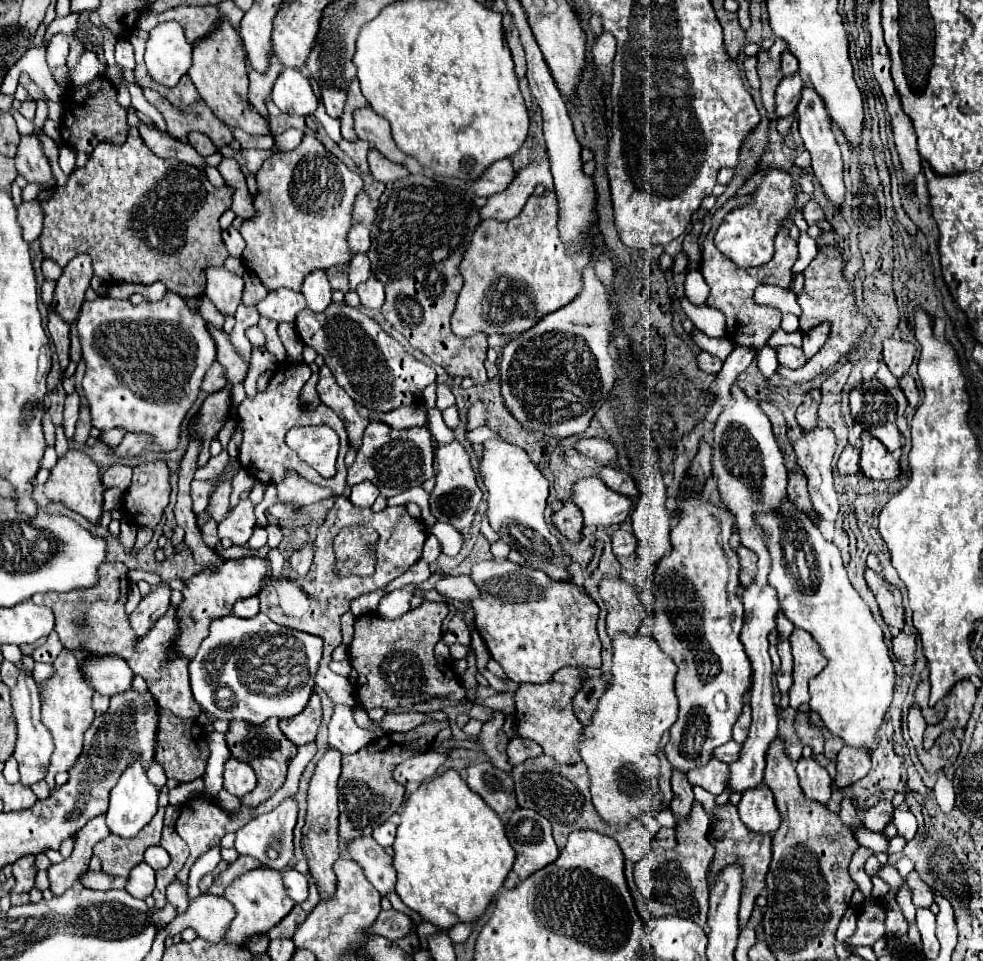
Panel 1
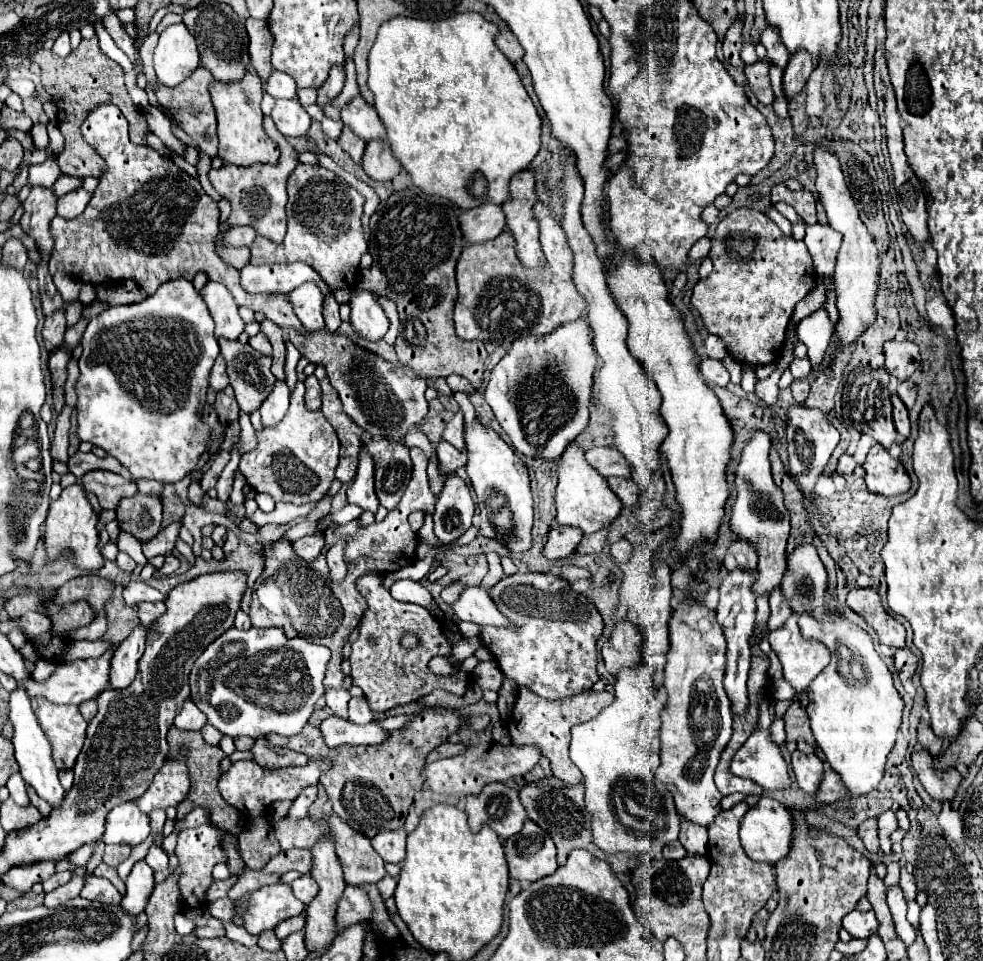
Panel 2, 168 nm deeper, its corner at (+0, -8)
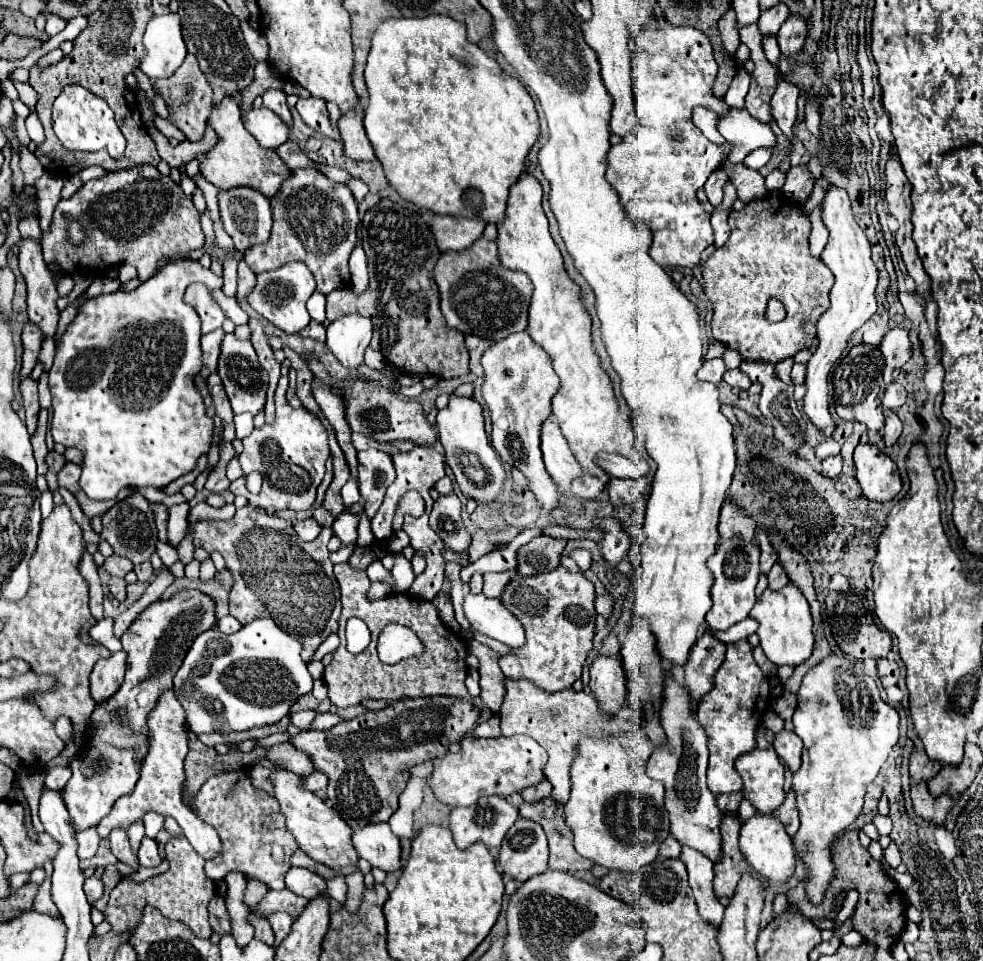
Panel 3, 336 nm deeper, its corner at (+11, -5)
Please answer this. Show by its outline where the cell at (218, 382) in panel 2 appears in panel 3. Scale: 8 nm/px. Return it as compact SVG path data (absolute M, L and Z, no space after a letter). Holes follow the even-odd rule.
M213 330L211 334L201 336L201 348L203 348L203 364L209 368L209 372L217 370L217 360L219 360L219 348L223 340L223 330Z

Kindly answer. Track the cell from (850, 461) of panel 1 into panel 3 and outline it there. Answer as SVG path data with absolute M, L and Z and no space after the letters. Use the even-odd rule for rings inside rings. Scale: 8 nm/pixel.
M827 456L823 460L821 474L827 478L835 478L835 476L839 476L839 472L841 472L841 456Z

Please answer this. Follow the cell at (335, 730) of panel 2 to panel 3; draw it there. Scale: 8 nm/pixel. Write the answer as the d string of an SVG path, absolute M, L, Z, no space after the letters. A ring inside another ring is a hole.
M305 710L305 712L293 712L293 714L289 714L289 718L291 718L291 722L293 722L297 728L309 730L309 724L313 722L315 712L311 712L311 710Z

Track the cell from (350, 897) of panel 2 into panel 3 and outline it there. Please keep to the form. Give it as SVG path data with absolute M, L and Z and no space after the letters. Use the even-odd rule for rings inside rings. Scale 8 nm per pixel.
M335 876L331 880L327 880L327 894L331 898L335 898L337 902L345 902L345 894L347 894L347 884L343 880L343 876Z

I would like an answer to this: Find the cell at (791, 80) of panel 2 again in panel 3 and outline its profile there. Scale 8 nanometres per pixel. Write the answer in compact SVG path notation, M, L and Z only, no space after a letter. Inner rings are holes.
M789 14L787 22L783 22L783 26L777 34L777 42L779 42L779 48L781 48L783 56L789 56L789 58L795 56L803 48L805 36L807 36L805 16Z

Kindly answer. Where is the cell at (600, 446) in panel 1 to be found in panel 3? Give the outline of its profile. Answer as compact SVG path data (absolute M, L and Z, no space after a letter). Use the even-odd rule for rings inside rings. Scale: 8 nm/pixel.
M599 454L597 462L603 470L609 470L609 474L613 474L615 478L645 478L649 468L647 462L631 462L619 454Z

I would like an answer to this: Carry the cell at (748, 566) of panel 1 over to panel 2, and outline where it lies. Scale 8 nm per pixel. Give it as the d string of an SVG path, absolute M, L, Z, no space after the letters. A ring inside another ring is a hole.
M734 541L724 557L724 567L728 571L734 569L754 569L756 567L756 551L752 545L744 545L744 541Z

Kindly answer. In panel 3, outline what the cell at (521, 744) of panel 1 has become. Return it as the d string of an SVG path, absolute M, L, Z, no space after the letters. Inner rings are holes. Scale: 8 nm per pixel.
M543 780L543 782L541 782L539 786L535 786L535 788L525 788L525 790L521 792L521 796L523 796L525 802L539 802L539 800L551 796L551 784L549 784L549 780Z

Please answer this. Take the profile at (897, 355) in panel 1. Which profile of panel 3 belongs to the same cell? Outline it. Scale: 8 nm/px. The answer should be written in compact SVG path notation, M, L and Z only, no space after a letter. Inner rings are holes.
M905 328L889 330L881 340L881 352L889 368L901 368L911 358L911 342Z

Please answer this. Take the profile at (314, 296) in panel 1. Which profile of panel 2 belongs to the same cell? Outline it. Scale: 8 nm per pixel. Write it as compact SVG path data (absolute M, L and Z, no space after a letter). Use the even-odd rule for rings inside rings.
M304 283L304 285L296 287L294 291L290 291L288 295L290 295L294 311L306 331L316 331L316 329L324 327L324 317L322 317L324 297L314 283Z

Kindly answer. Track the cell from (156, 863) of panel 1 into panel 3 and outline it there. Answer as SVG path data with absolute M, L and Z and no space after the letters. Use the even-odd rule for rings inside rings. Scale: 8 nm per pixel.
M147 836L143 838L137 856L139 856L141 866L145 866L145 868L147 868L147 866L159 866L159 864L161 864L159 850L157 850L157 844L155 844L153 838L147 838Z

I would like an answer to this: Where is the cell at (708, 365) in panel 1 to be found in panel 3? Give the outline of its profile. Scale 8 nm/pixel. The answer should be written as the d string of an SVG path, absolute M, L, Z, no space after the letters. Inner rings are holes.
M713 358L713 360L705 360L703 368L697 372L697 376L705 382L713 382L719 384L723 380L723 374L727 372L723 358Z

